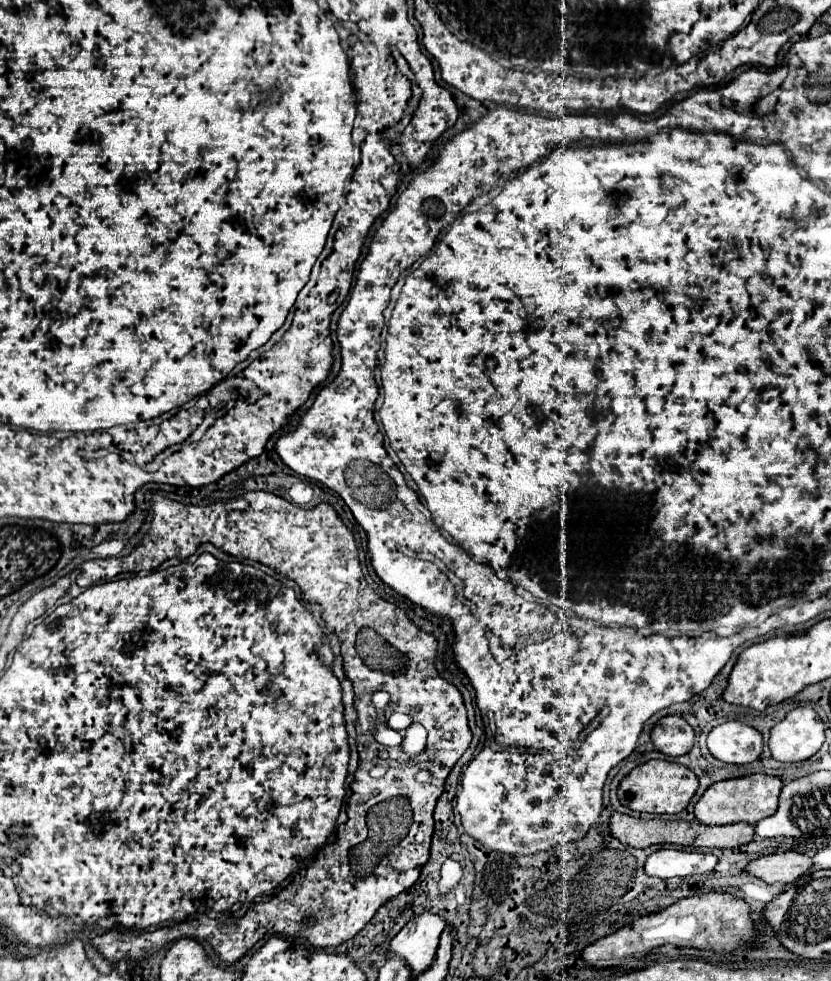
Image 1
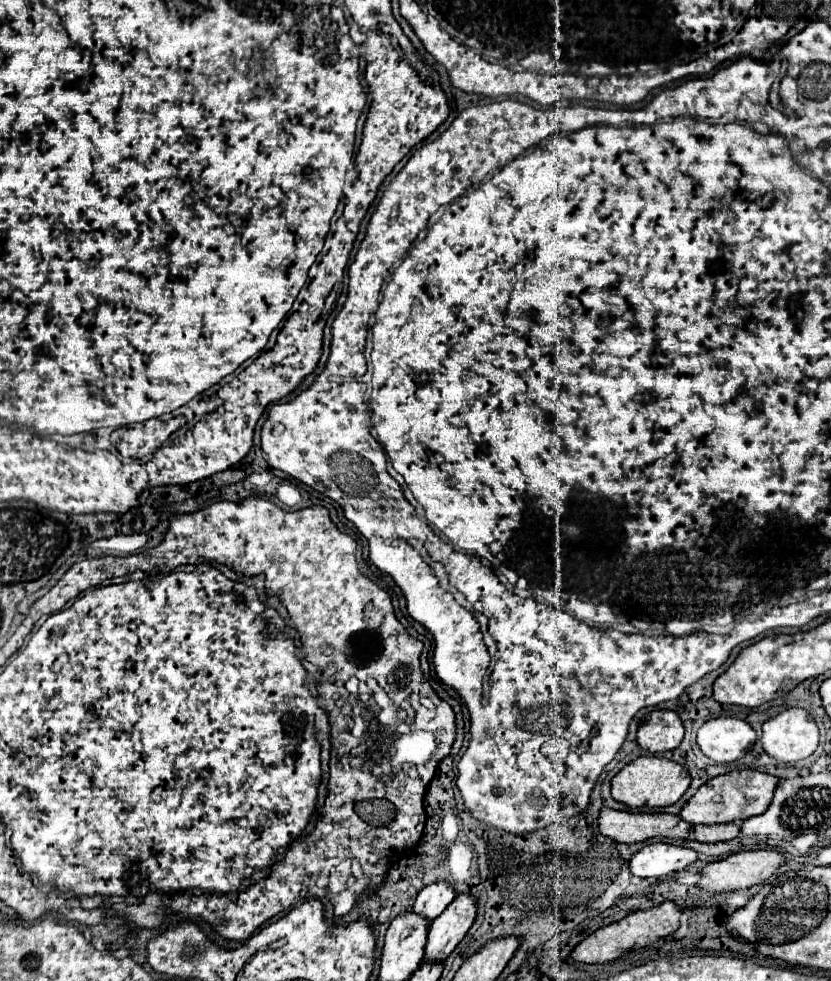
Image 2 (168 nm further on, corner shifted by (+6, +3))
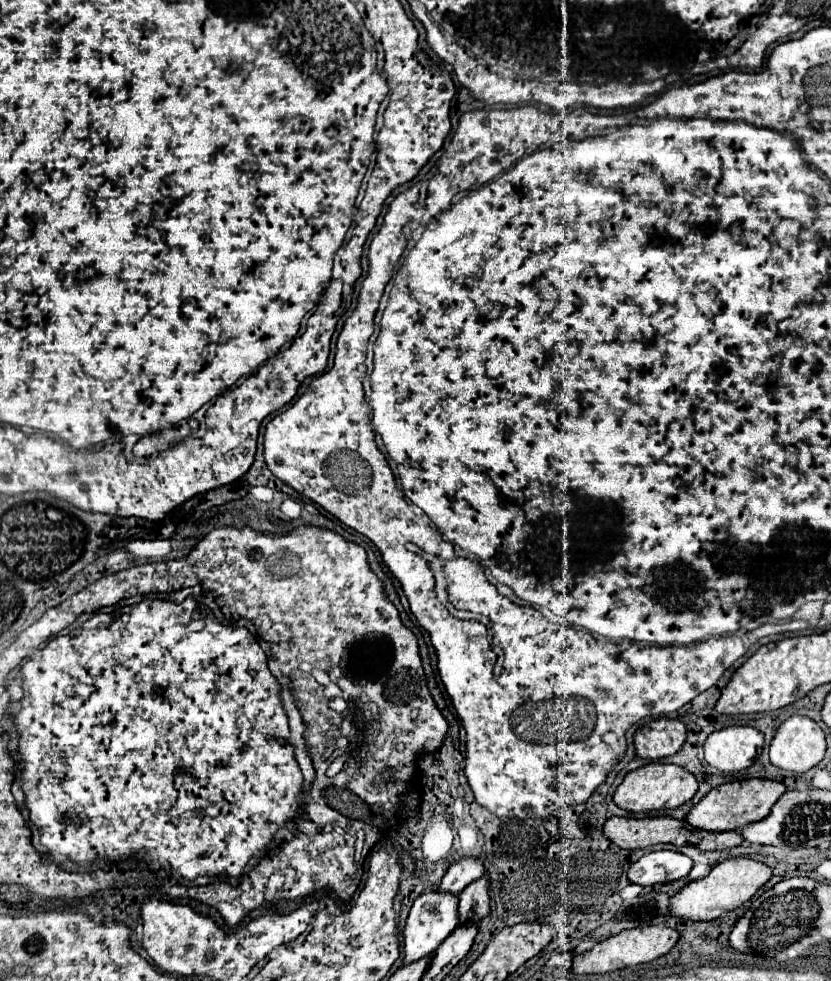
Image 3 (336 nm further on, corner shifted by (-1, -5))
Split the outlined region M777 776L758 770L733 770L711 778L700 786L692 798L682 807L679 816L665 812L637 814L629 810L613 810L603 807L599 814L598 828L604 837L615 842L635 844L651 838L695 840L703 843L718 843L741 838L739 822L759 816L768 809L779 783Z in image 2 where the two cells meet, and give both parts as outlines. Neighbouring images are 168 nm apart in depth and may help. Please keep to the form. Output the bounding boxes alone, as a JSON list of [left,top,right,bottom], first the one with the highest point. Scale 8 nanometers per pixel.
[[679,770,779,825],[597,807,741,844]]

